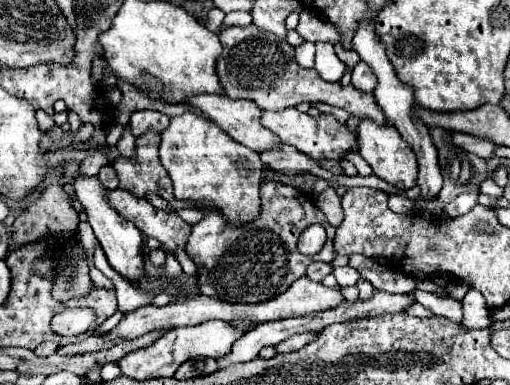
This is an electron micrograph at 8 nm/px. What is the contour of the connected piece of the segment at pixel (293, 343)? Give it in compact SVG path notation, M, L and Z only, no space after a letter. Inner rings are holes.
M300 333L300 335L292 335L292 337L284 339L282 343L278 343L278 351L284 351L284 353L288 353L288 351L296 351L296 349L304 347L306 343L310 343L314 337L316 337L314 333Z

